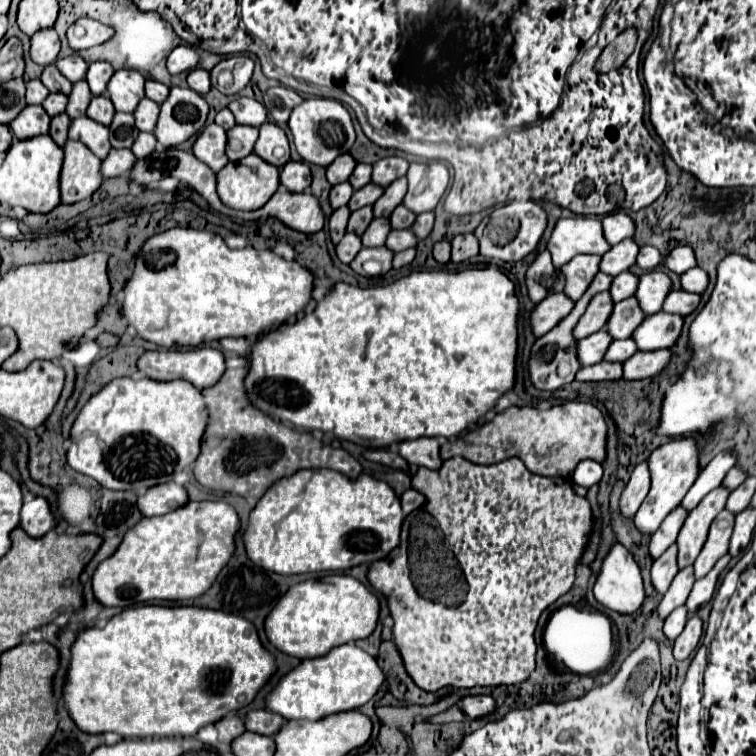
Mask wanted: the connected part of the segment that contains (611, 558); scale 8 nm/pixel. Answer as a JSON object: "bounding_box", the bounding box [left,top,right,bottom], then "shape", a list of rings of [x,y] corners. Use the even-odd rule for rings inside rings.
{"bounding_box":[593,544,645,614],"shape":[[[615,544],[593,586],[595,598],[609,610],[633,614],[643,606],[645,588],[637,562],[625,546]]]}

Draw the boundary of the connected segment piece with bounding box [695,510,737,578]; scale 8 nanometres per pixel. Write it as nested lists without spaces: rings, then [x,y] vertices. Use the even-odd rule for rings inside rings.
[[[723,510],[713,520],[713,526],[709,530],[709,538],[707,538],[707,542],[695,562],[695,578],[703,578],[713,568],[713,564],[729,552],[729,540],[733,534],[735,516],[737,514],[731,510]]]

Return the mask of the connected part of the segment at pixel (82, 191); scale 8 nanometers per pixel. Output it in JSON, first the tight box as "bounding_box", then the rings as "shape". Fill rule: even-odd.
{"bounding_box":[61,140,101,204],"shape":[[[69,140],[63,150],[65,162],[61,170],[61,200],[63,204],[75,204],[101,188],[101,158],[97,158],[85,144],[73,140]]]}

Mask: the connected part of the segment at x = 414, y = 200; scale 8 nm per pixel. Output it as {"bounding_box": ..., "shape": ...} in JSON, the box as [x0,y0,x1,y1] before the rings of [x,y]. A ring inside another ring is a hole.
{"bounding_box":[403,162,449,214],"shape":[[[411,162],[407,180],[409,190],[403,204],[415,214],[431,212],[447,190],[449,170],[441,162]]]}

